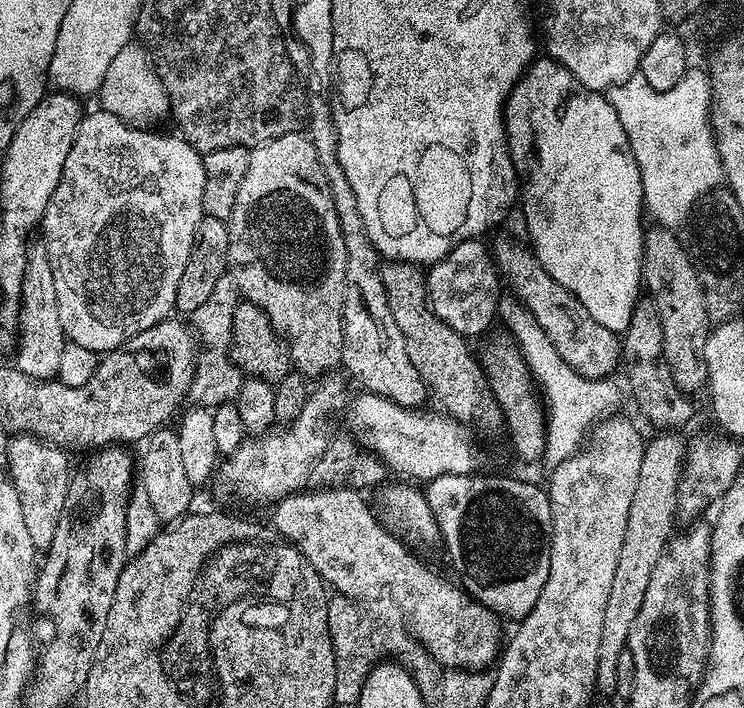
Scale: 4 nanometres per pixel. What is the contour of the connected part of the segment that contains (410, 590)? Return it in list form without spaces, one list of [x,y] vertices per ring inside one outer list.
[[[355,491],[318,492],[305,495],[301,500],[304,501],[292,512],[292,528],[304,539],[307,555],[317,569],[325,577],[332,576],[333,582],[348,595],[345,597],[384,612],[411,644],[436,663],[437,668],[475,676],[495,673],[506,644],[502,636],[500,640],[501,618],[486,606],[486,602],[479,600],[459,579],[446,580],[423,568],[395,535],[388,535],[377,526]]]

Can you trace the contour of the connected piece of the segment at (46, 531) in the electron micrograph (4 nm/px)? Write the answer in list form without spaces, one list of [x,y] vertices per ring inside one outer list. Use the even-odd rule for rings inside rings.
[[[16,442],[10,448],[12,472],[10,479],[15,496],[19,499],[22,526],[30,534],[37,552],[47,554],[52,548],[58,522],[62,518],[62,506],[66,502],[66,482],[68,481],[69,461],[53,448],[31,442]]]

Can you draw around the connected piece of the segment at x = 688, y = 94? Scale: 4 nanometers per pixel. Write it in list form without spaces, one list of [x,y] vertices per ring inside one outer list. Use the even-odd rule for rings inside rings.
[[[696,66],[689,67],[688,72],[674,86],[674,90],[659,92],[646,82],[639,74],[631,76],[626,83],[617,88],[610,88],[606,93],[608,101],[618,110],[618,118],[622,121],[622,130],[626,130],[626,138],[630,142],[630,150],[638,162],[642,174],[642,190],[644,191],[644,207],[647,215],[652,216],[657,225],[671,230],[680,230],[684,223],[689,223],[694,209],[710,192],[721,187],[724,180],[724,167],[720,154],[716,149],[716,135],[712,132],[712,81],[709,73]]]

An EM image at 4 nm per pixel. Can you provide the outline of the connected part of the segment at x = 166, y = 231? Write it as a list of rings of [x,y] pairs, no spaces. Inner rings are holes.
[[[95,110],[81,115],[80,125],[74,134],[70,154],[66,154],[66,166],[62,166],[62,178],[44,211],[42,242],[54,276],[54,291],[58,294],[58,322],[62,320],[154,320],[160,324],[176,307],[175,295],[182,272],[190,259],[198,222],[205,216],[202,206],[202,190],[206,187],[204,157],[194,146],[185,142],[183,136],[162,136],[160,133],[147,132],[144,126],[133,126],[103,110]]]

